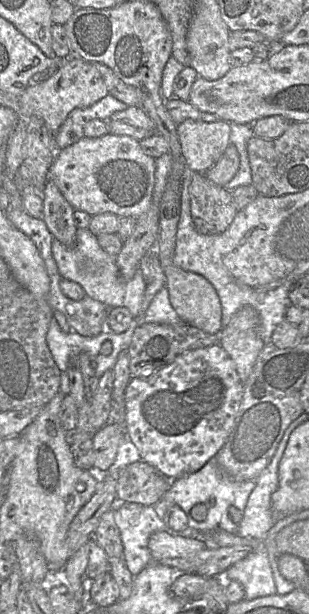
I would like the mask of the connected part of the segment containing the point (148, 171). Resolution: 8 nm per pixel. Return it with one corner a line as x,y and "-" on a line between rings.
108,132
97,138
84,136
59,149
49,169
48,179
56,184
74,210
91,216
109,212
137,220
151,206
155,167
155,159
142,151
138,140

